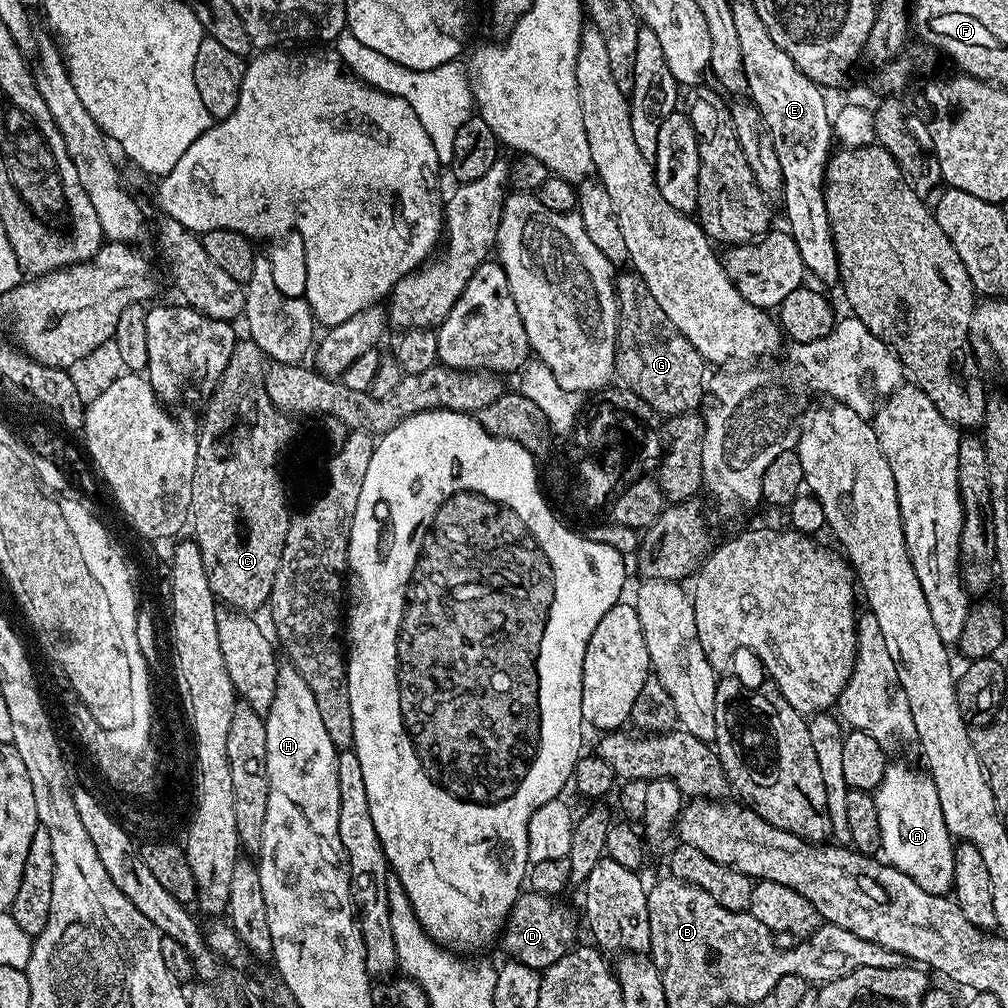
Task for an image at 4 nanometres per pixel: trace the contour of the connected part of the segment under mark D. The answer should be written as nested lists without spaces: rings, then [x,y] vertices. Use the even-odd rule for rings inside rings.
[[[531,890],[521,891],[520,897],[514,902],[514,906],[510,910],[507,922],[504,923],[504,931],[502,933],[502,944],[504,940],[504,948],[508,951],[507,955],[511,959],[522,962],[526,966],[543,970],[554,962],[558,962],[558,958],[562,958],[577,943],[576,940],[576,916],[564,904],[559,904],[559,899],[543,896]]]

